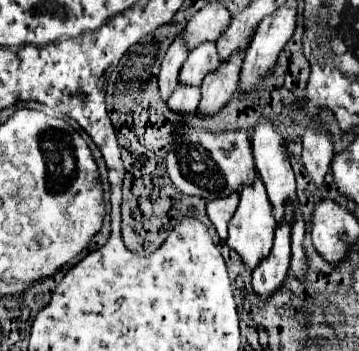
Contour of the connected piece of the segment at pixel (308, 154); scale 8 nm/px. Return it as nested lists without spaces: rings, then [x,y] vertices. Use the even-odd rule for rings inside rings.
[[[306,129],[302,137],[302,163],[316,187],[322,187],[334,151],[332,141],[322,129]]]

